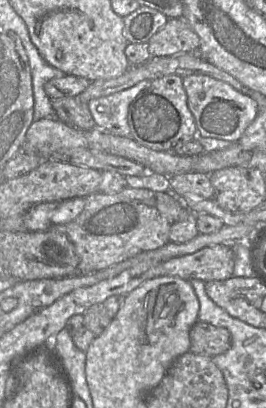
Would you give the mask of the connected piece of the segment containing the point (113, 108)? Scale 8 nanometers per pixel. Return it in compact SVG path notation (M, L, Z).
M143 80L123 91L90 100L87 105L95 127L115 136L131 137L127 120L129 105L150 81Z

